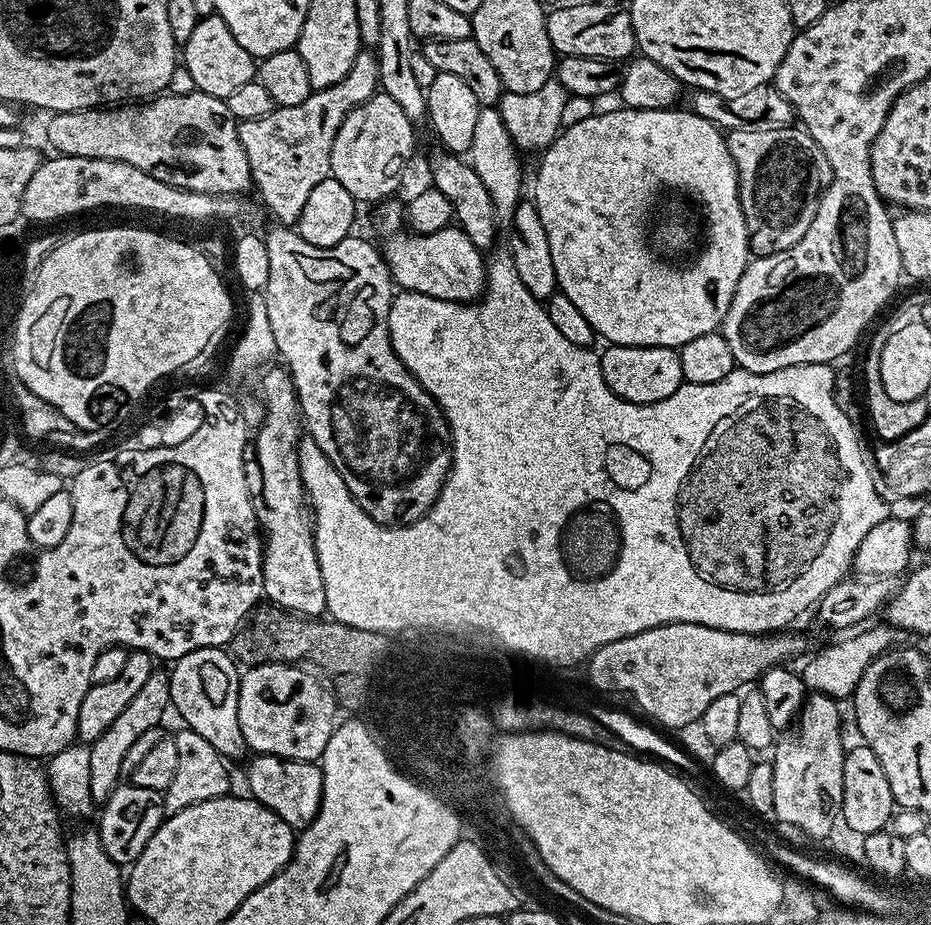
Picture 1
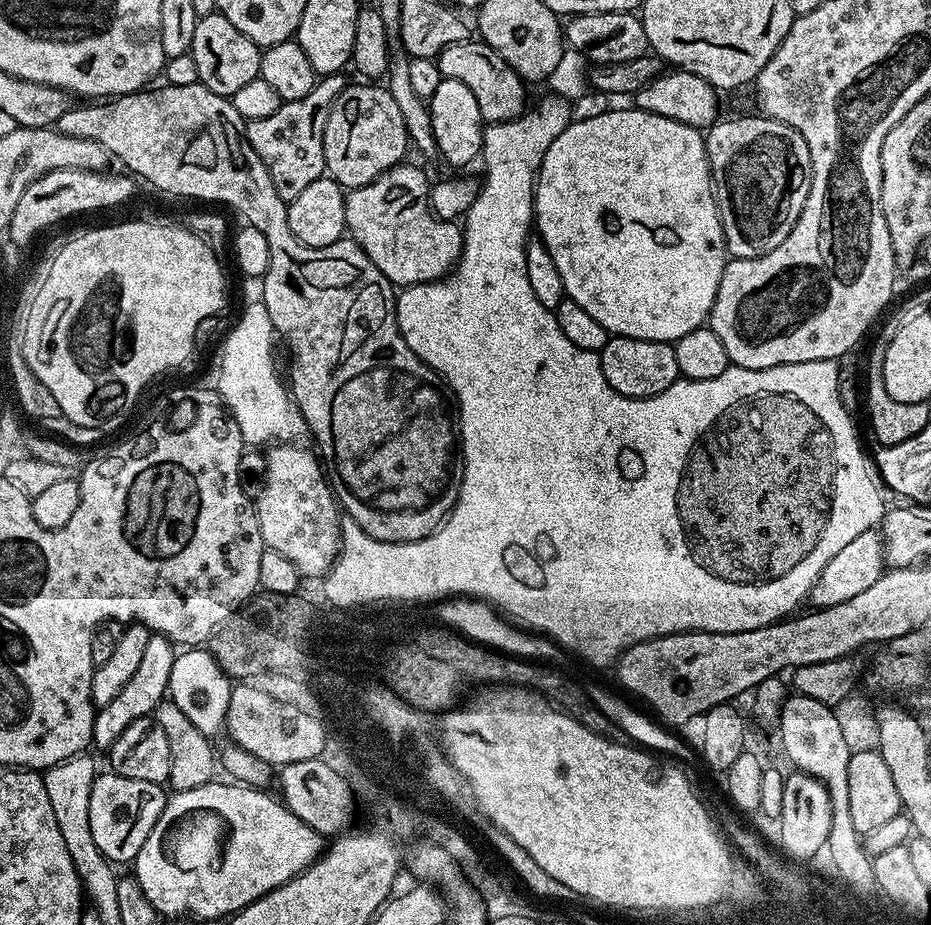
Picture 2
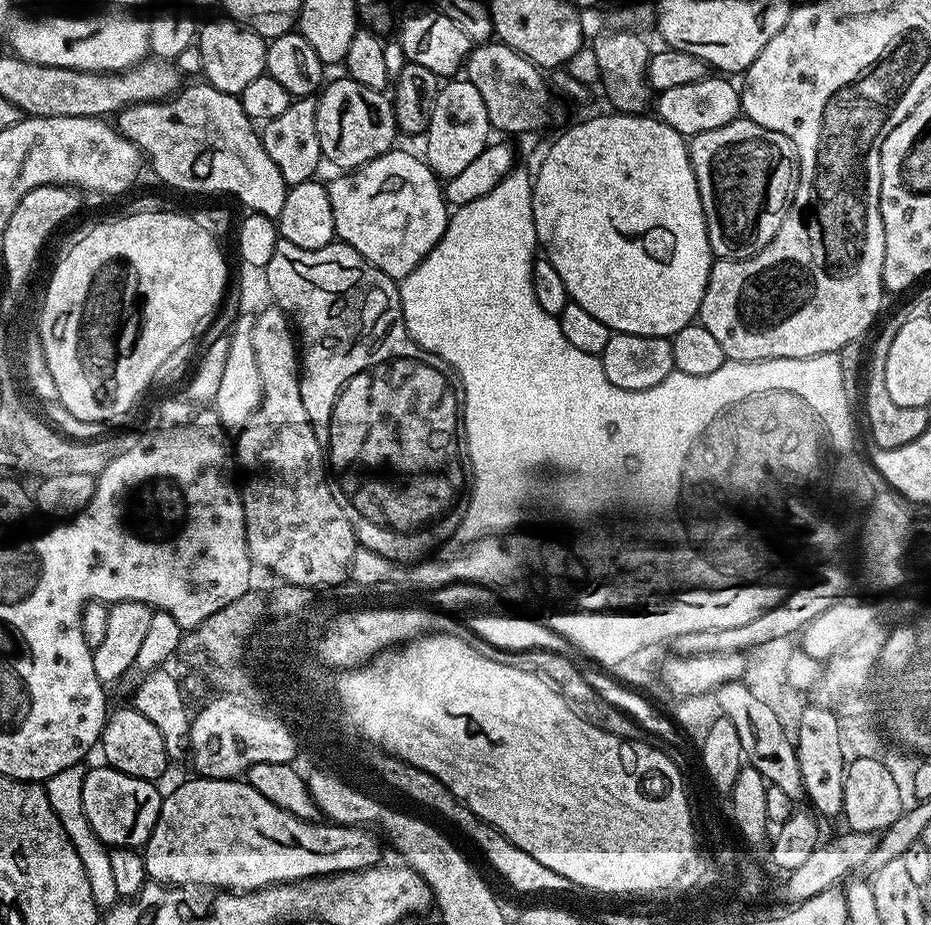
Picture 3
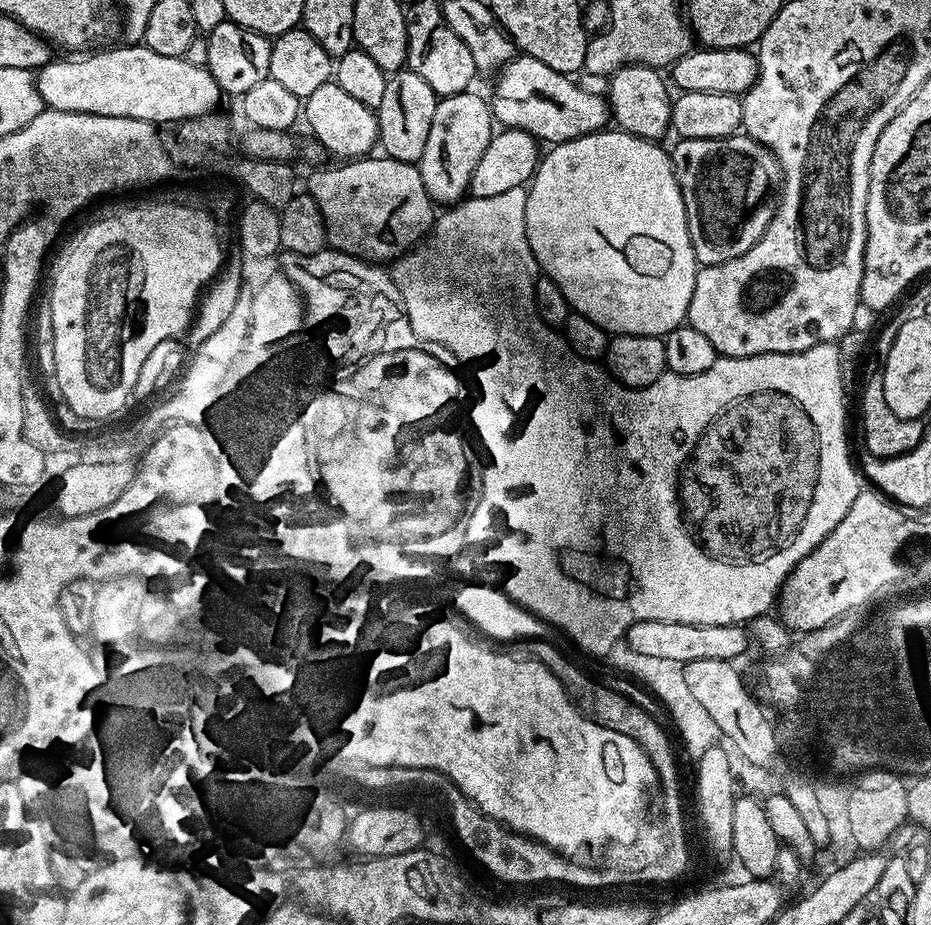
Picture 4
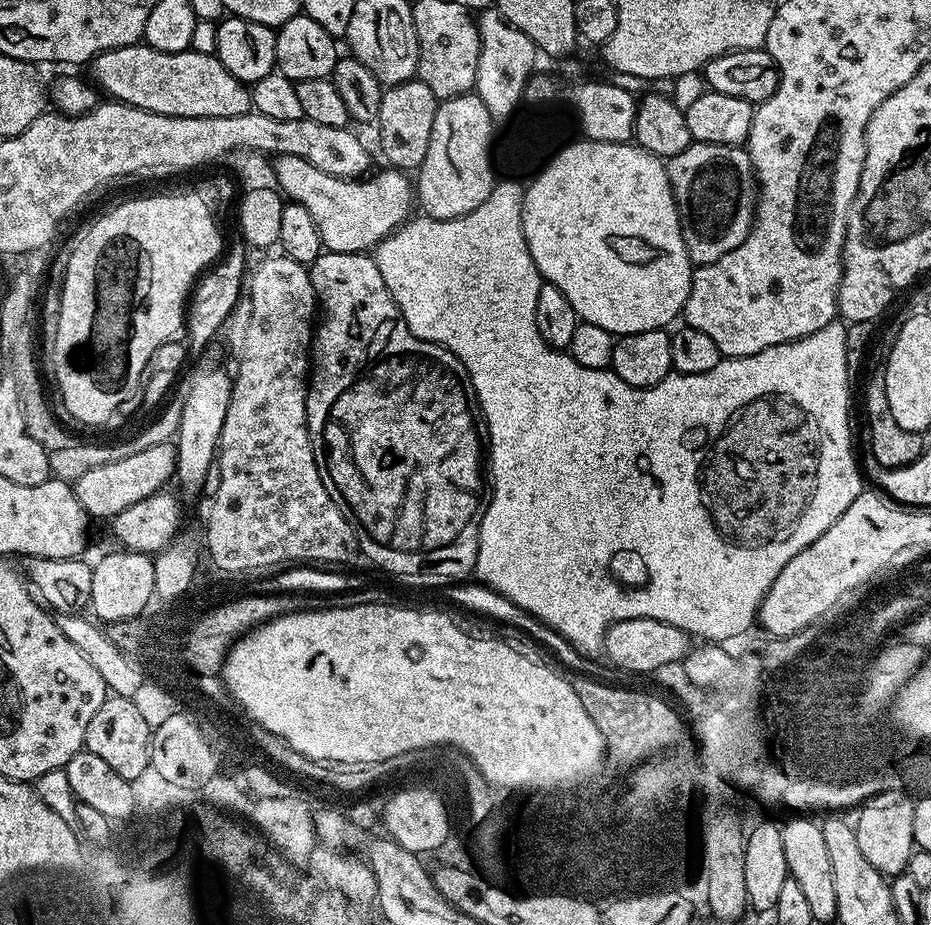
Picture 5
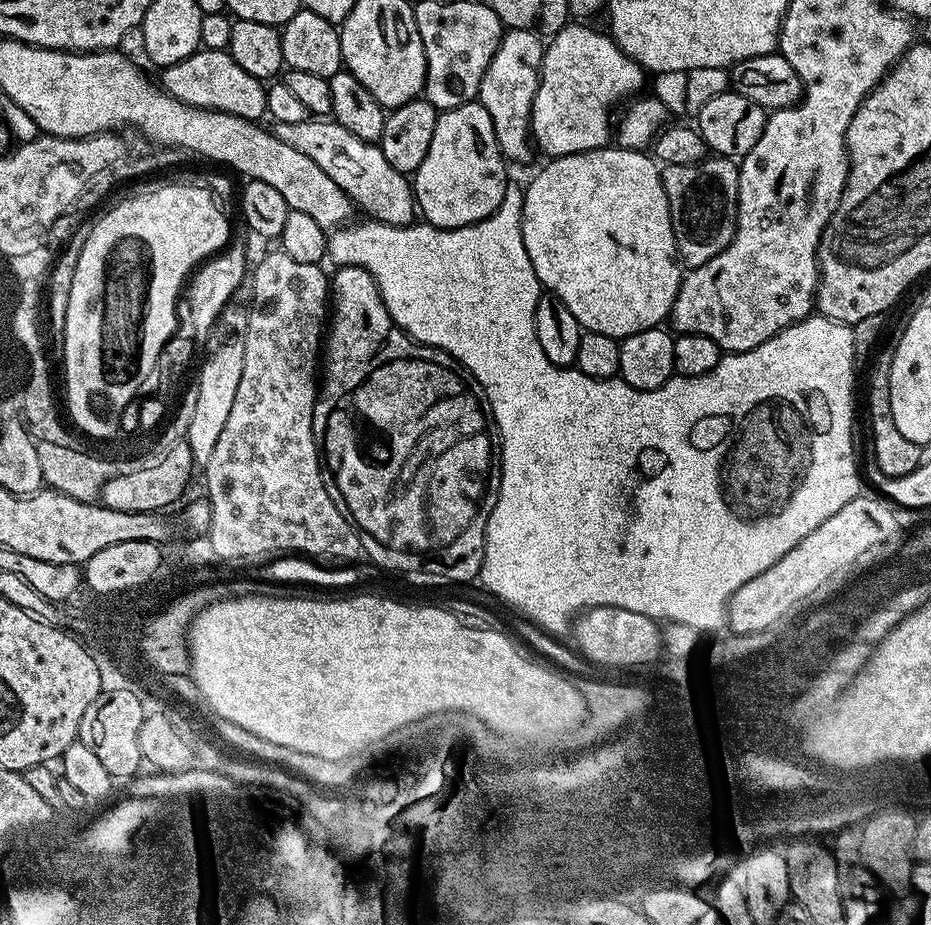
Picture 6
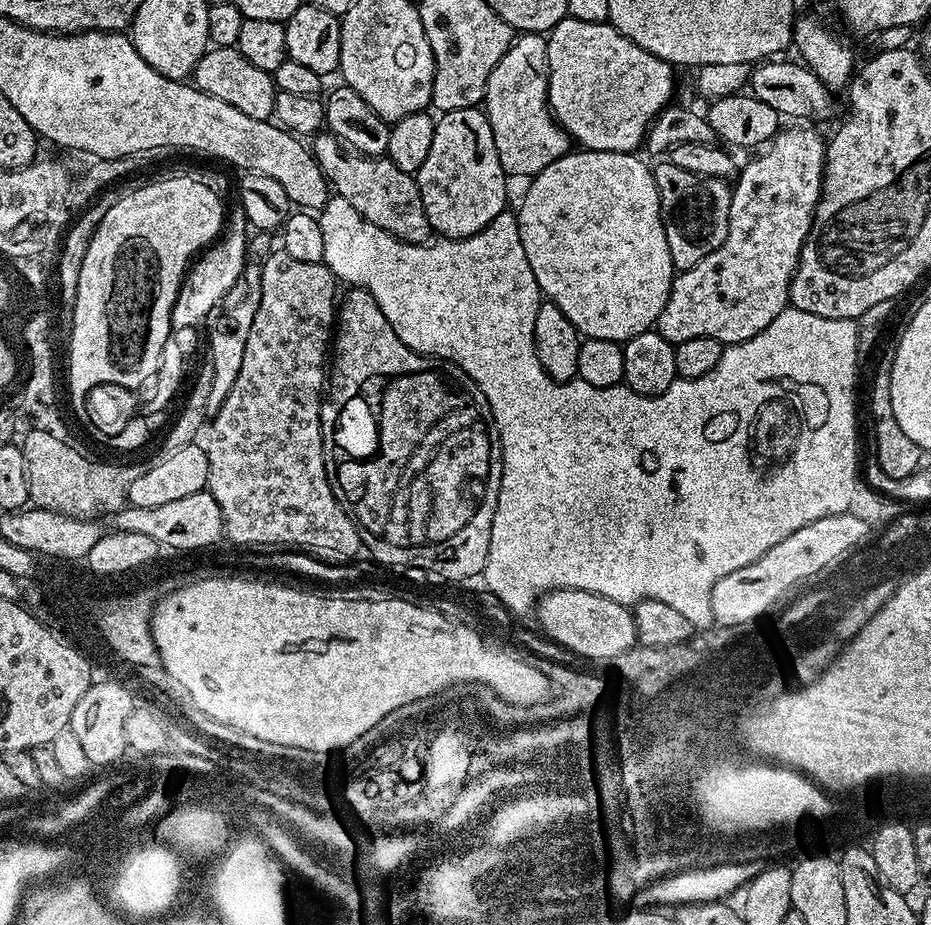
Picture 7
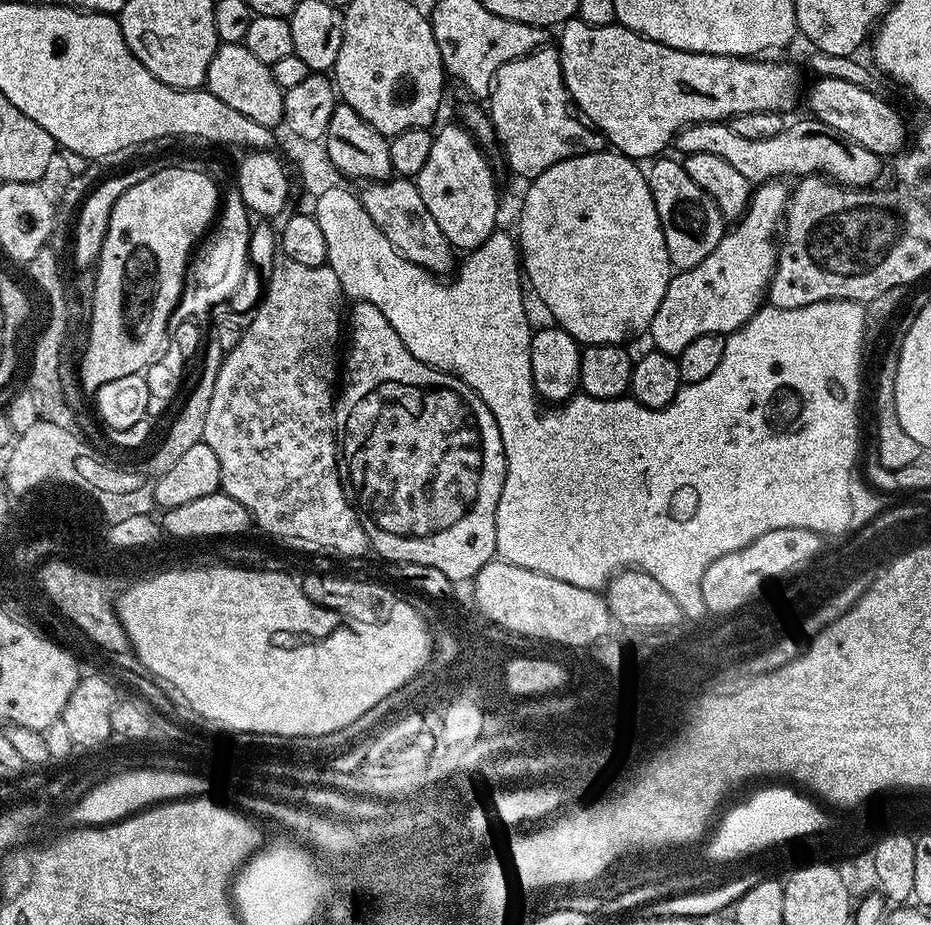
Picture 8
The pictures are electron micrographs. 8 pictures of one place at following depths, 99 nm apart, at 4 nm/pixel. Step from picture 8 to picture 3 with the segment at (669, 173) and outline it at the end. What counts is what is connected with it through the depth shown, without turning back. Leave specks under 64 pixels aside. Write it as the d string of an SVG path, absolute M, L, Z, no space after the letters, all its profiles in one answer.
M737 118L734 122L726 122L726 126L718 126L718 130L705 130L691 137L688 157L698 182L713 257L716 260L745 260L761 252L778 234L778 226L782 226L782 218L786 218L790 210L796 183L800 180L800 163L790 138L774 130L766 130L766 126L758 126L758 122L753 120Z

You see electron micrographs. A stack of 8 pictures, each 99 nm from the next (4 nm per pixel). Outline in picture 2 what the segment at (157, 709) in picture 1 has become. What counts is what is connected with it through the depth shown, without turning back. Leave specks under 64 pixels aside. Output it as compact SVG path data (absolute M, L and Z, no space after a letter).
M159 634L149 635L146 642L146 655L138 665L138 670L122 686L122 691L105 708L99 709L94 718L94 730L92 731L92 744L107 750L112 747L112 743L130 726L130 722L138 722L138 718L152 716L156 707L168 696L168 683L170 682L170 670L174 670L174 662L178 655L177 645Z

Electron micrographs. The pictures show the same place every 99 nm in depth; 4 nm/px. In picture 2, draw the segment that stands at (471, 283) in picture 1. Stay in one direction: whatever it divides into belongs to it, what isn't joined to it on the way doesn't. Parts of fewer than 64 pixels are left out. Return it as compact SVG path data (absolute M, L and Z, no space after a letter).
M401 162L386 170L374 182L361 188L353 188L345 195L346 232L351 239L378 266L393 286L411 286L413 284L431 284L433 280L442 280L453 271L460 251L464 245L464 233L456 220L439 220L429 207L430 180L427 180L414 165Z

